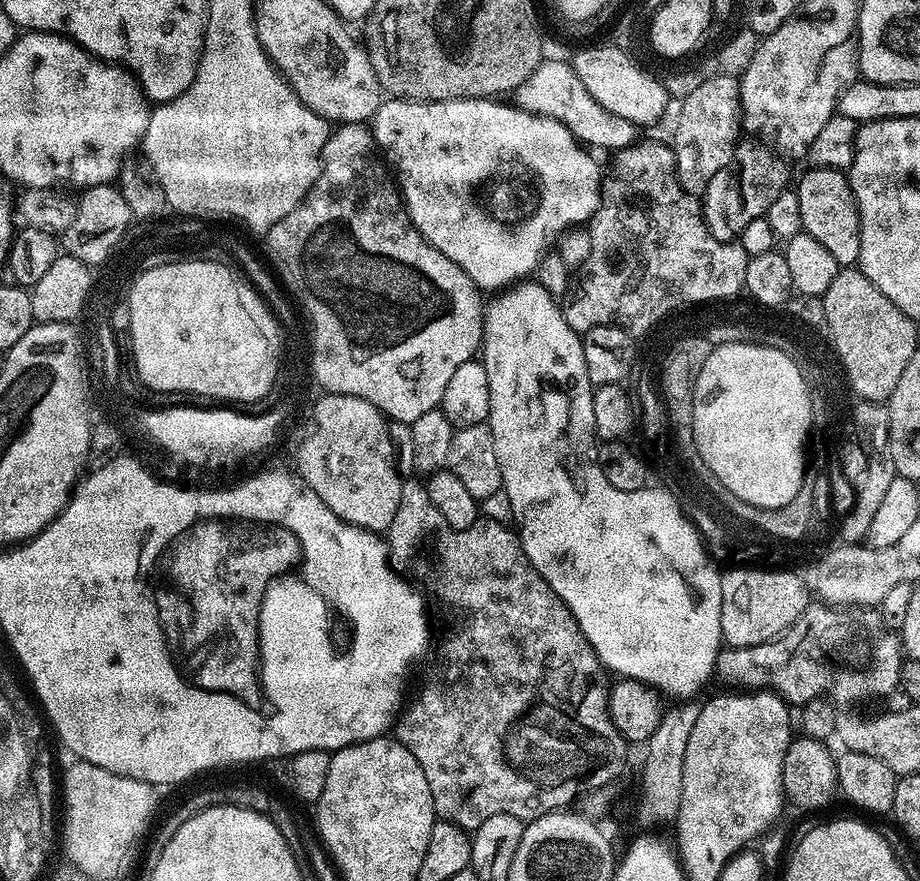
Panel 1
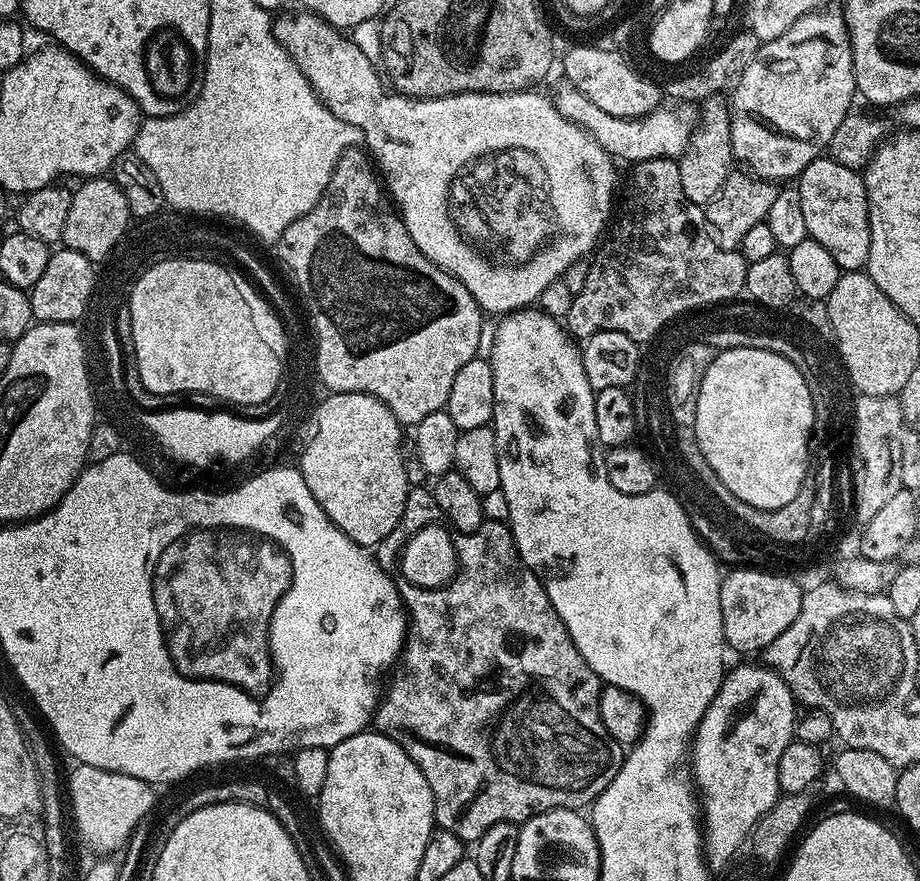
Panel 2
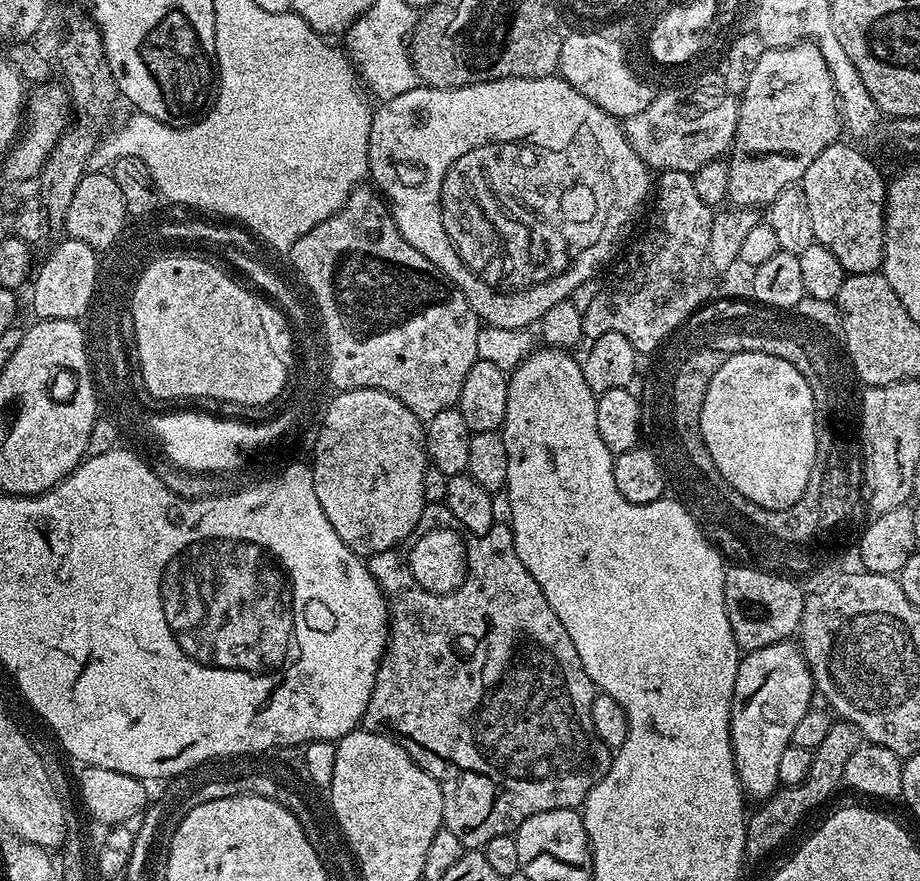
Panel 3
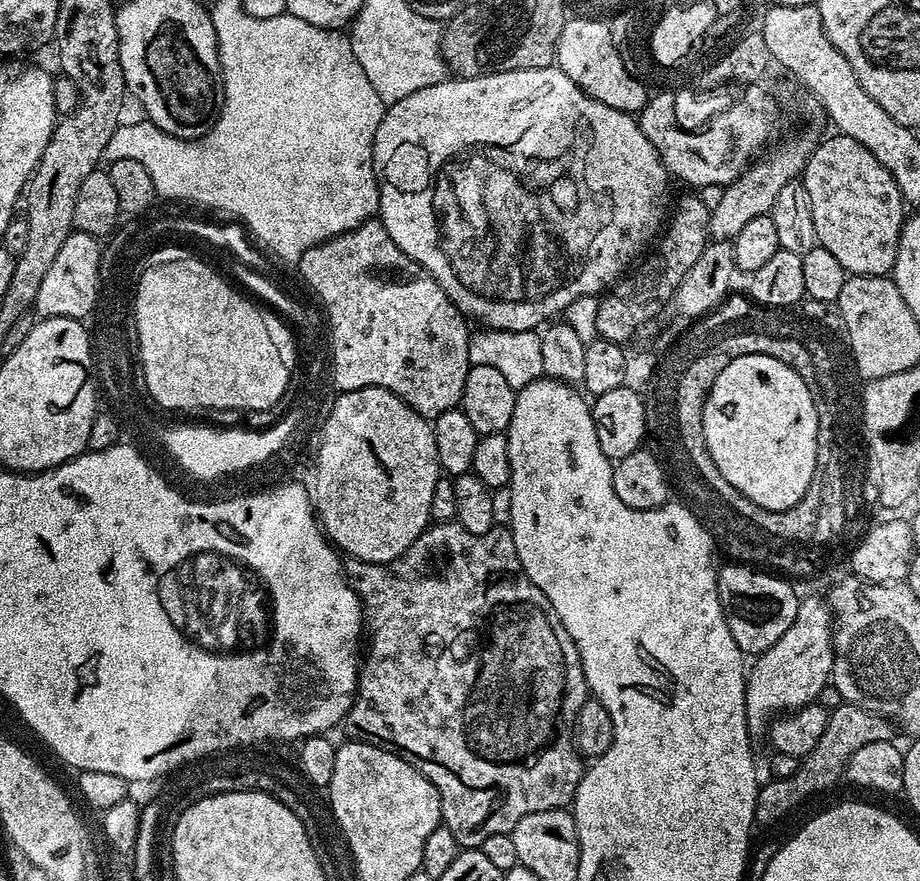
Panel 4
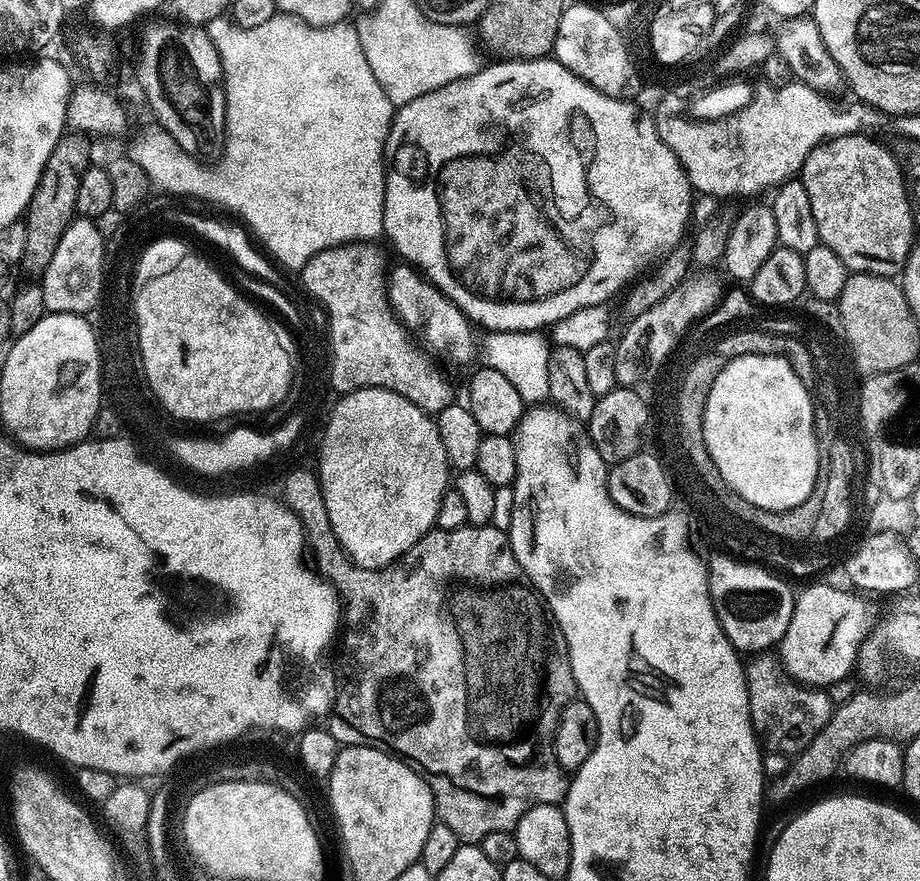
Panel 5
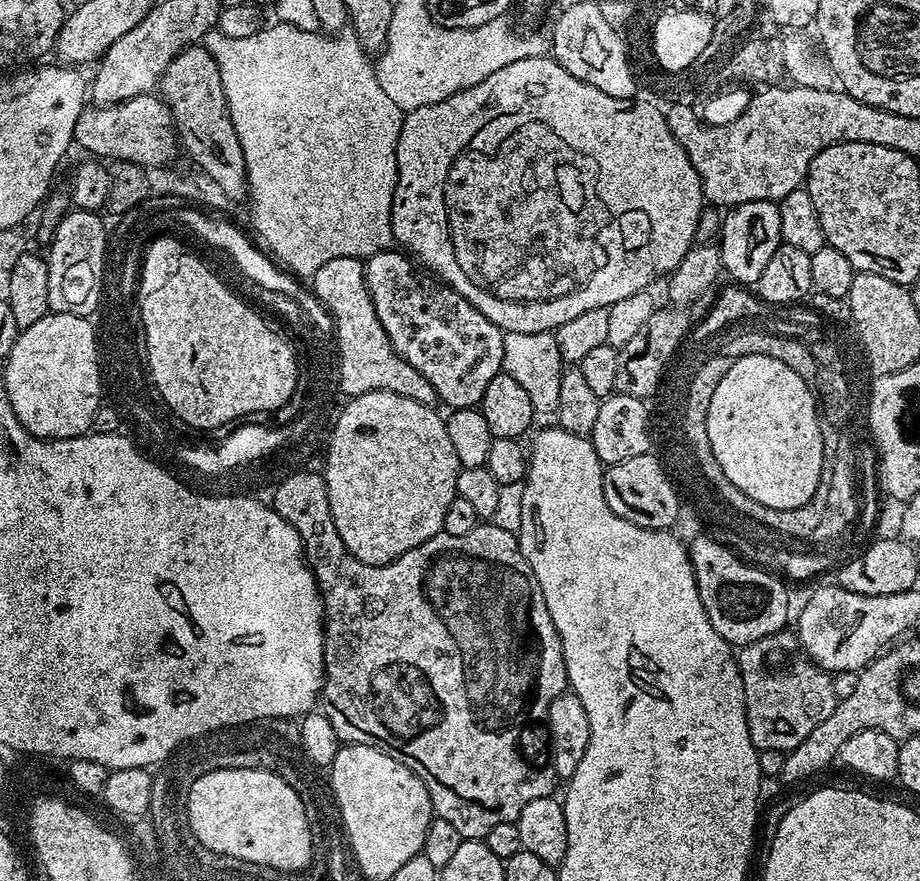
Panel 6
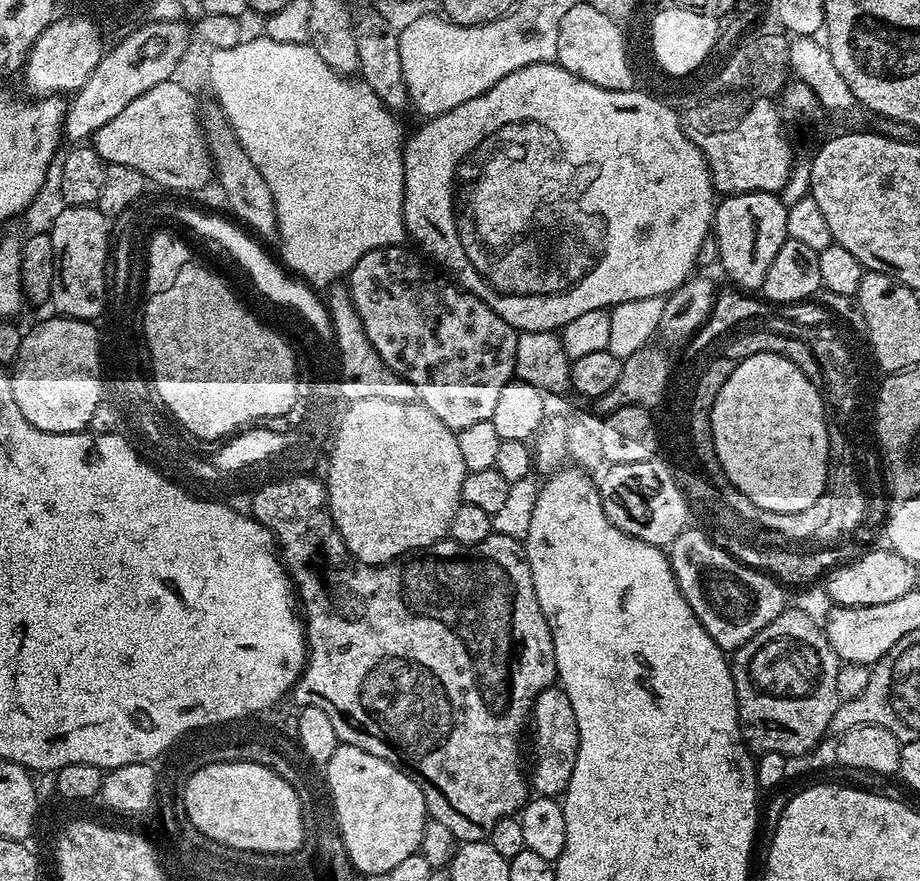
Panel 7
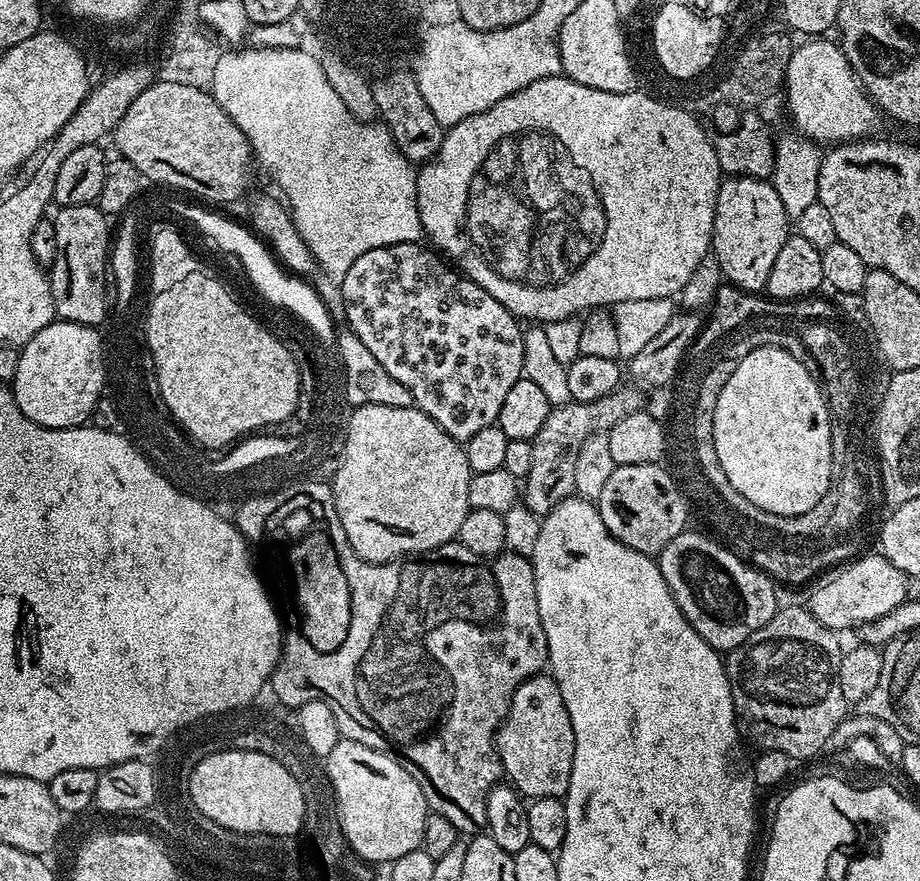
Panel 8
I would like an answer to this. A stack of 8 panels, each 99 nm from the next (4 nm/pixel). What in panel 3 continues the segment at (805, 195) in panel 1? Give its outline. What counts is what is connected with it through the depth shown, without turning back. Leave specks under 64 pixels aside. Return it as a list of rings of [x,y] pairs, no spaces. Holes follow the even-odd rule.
[[[831,144],[810,162],[802,187],[810,210],[810,226],[814,226],[815,243],[826,246],[826,250],[842,262],[845,273],[857,276],[881,271],[886,176],[876,169],[875,162],[848,144]]]

